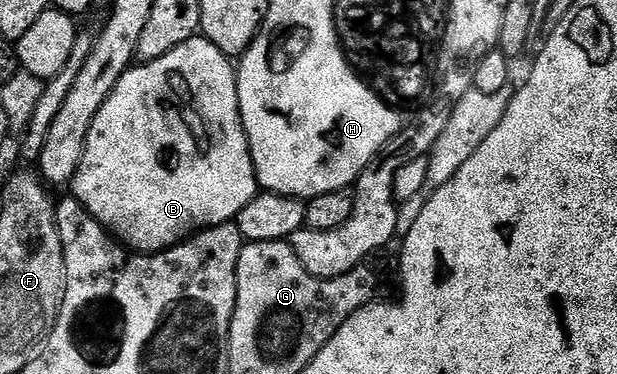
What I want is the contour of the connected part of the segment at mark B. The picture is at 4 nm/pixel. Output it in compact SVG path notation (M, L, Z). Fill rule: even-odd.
M195 37L184 41L184 45L176 45L172 53L164 53L164 57L156 61L131 66L130 70L124 73L124 77L120 77L116 89L112 89L108 101L104 101L100 113L96 113L96 121L92 121L92 129L84 145L84 157L72 180L73 187L73 198L77 199L80 205L84 205L87 213L100 226L105 227L119 243L135 253L167 251L183 239L189 239L199 231L205 231L207 227L219 227L225 223L235 222L240 209L244 209L248 201L257 197L260 188L254 172L254 162L250 156L250 146L246 140L246 131L242 128L242 114L238 104L238 77L231 56L220 53L220 49L216 49L216 45L212 45L212 41L205 37Z

